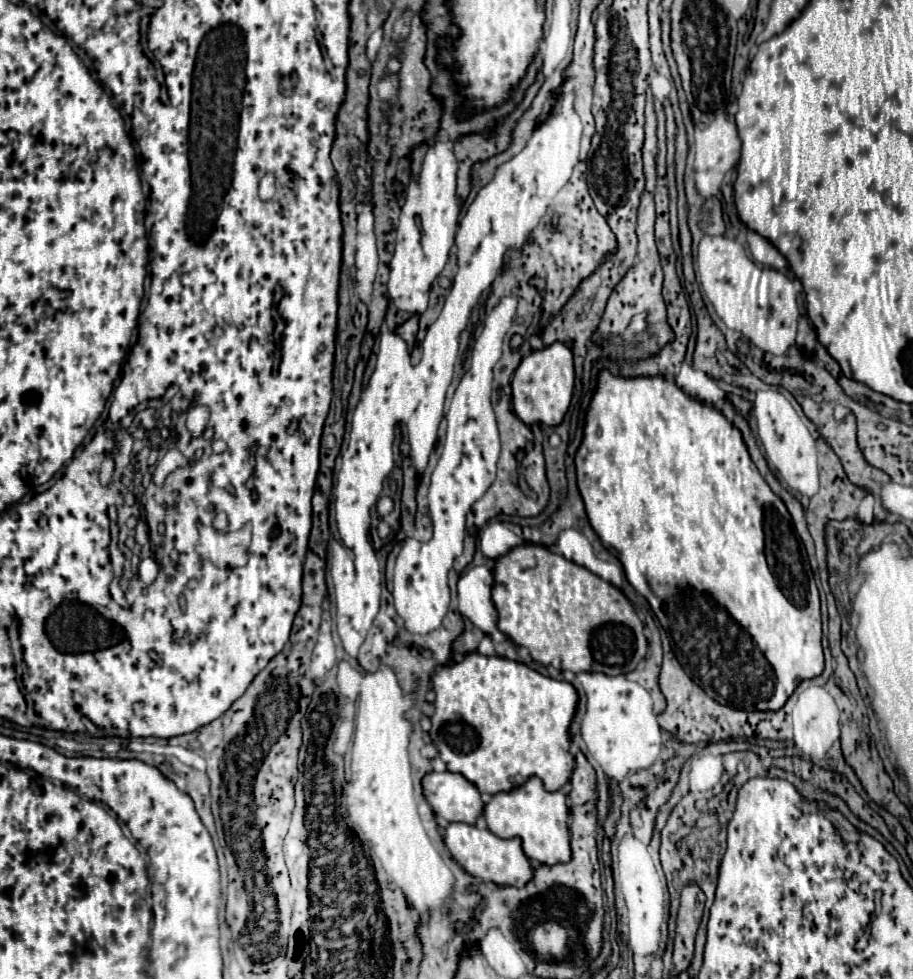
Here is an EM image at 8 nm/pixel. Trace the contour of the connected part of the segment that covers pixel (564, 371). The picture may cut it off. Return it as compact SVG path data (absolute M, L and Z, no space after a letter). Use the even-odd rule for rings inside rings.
M553 343L541 351L533 351L521 361L511 381L513 409L517 417L527 425L533 423L543 423L549 427L559 425L569 409L573 397L573 383L575 383L575 369L573 369L573 353L569 351L569 347Z

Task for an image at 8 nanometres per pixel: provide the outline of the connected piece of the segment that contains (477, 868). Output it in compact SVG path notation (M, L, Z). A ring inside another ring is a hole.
M451 823L445 829L445 845L451 851L453 859L473 877L483 881L493 881L501 887L525 887L533 877L533 867L523 853L523 845L519 839L501 839L493 835L489 829L479 829L467 823Z

